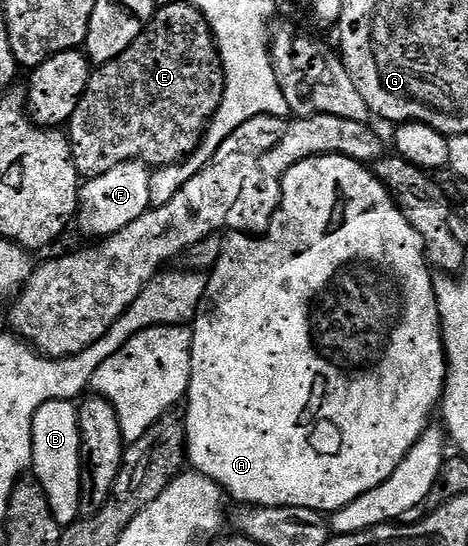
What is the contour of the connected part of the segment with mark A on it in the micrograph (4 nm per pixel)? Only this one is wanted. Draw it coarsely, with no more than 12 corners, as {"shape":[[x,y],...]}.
{"shape":[[287,170],[192,321],[186,459],[333,514],[431,427],[426,243]]}

